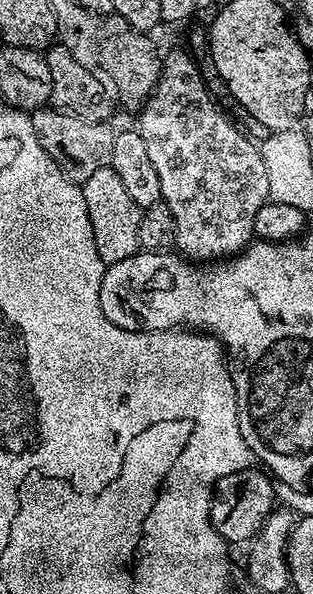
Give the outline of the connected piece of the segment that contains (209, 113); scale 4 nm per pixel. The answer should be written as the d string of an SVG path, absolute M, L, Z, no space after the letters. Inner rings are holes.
M169 50L159 62L159 73L157 83L149 97L145 99L141 110L141 123L139 129L143 136L143 144L147 144L147 152L151 156L151 164L155 164L155 172L159 172L159 188L161 189L161 201L171 208L171 216L175 216L175 228L177 229L176 249L180 251L186 259L197 264L209 264L214 260L225 260L230 256L236 256L249 245L254 237L253 225L255 224L255 212L264 202L270 201L269 185L267 184L267 164L263 160L258 143L248 142L235 127L229 123L230 115L217 105L212 94L205 87L205 81L201 79L201 73L192 54L181 50Z

